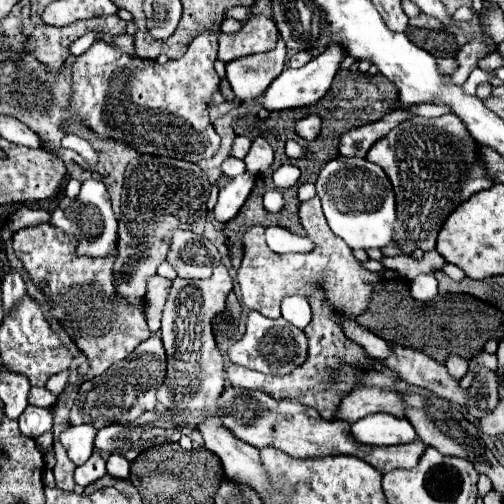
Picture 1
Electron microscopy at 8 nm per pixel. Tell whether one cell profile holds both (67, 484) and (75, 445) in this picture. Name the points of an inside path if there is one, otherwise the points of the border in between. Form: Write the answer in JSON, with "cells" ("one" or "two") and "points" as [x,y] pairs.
{"cells":"two","points":[[59,441],[62,443],[62,446],[64,446],[64,448],[66,449],[68,458],[70,458],[70,460],[72,460],[72,462],[77,467]]}

